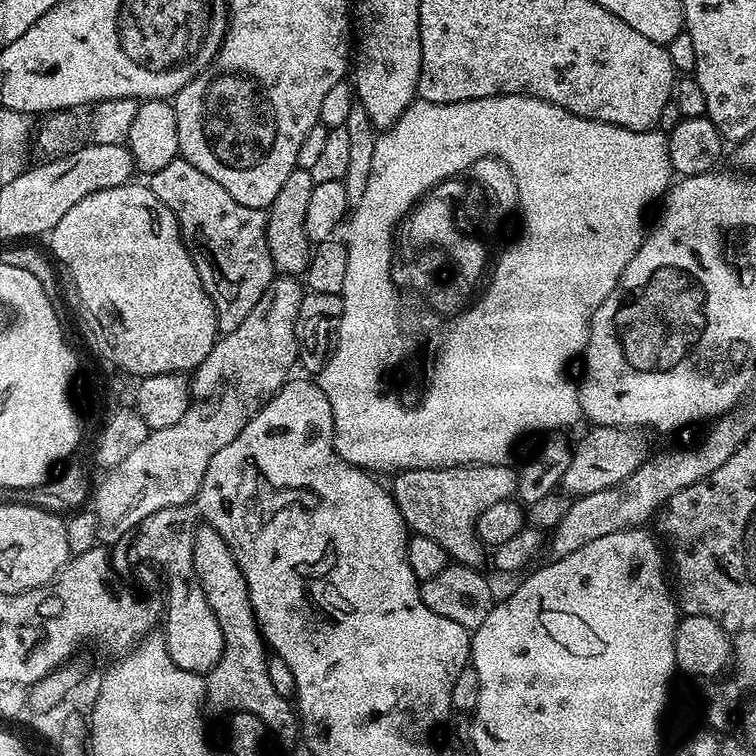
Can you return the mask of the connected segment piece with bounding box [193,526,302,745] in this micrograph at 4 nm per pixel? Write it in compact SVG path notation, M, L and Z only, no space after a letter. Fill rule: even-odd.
M200 526L195 531L193 538L193 562L194 570L201 590L205 592L206 602L214 612L214 617L218 620L224 639L224 649L221 658L206 676L206 700L209 705L221 708L224 714L233 712L249 712L258 717L264 723L265 729L280 744L295 745L301 739L300 722L298 713L293 701L287 696L280 696L278 690L274 690L274 682L270 682L268 673L268 661L270 659L269 649L266 647L264 635L260 632L260 627L256 621L256 611L252 609L250 594L246 586L246 578L242 578L238 562L234 554L226 546L226 542L210 527Z

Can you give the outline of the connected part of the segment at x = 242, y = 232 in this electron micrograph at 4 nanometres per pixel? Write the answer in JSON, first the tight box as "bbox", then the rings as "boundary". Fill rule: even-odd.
{"bbox":[148,158,274,333],"boundary":[[[177,158],[166,162],[162,170],[151,173],[148,188],[174,214],[180,224],[180,237],[192,255],[198,278],[210,294],[216,311],[216,326],[221,333],[238,330],[242,321],[266,294],[274,279],[270,246],[266,238],[266,212],[263,208],[242,206],[214,178],[202,174],[198,166]]]}

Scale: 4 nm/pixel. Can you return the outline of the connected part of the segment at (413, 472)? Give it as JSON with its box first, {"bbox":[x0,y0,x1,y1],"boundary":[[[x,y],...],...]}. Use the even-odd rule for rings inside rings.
{"bbox":[390,464,518,568],"boundary":[[[470,464],[458,468],[411,468],[405,472],[397,472],[391,477],[392,484],[390,483],[390,491],[394,502],[398,506],[398,510],[402,514],[405,524],[415,535],[425,536],[426,538],[434,538],[434,542],[438,542],[438,546],[442,546],[442,550],[446,550],[449,557],[457,564],[465,564],[468,568],[480,568],[483,565],[483,560],[486,560],[486,546],[478,538],[476,533],[476,523],[482,514],[482,510],[487,510],[489,506],[494,506],[494,502],[499,500],[507,500],[517,495],[516,488],[518,489],[518,472],[517,469],[508,464]]]}

